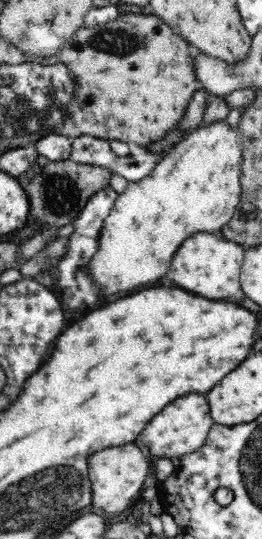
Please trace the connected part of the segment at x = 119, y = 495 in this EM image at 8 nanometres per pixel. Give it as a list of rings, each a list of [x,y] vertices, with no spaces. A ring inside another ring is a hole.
[[[139,442],[105,447],[91,453],[87,457],[87,478],[91,483],[91,507],[93,510],[110,515],[124,511],[128,506],[132,507],[142,493],[142,485],[152,471],[151,466],[152,463],[146,457],[146,453],[140,449]]]

